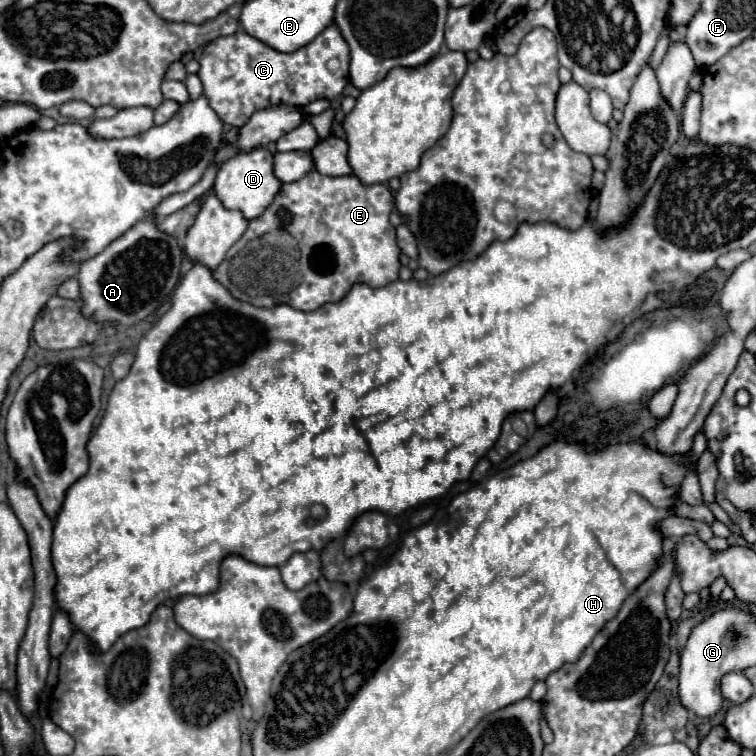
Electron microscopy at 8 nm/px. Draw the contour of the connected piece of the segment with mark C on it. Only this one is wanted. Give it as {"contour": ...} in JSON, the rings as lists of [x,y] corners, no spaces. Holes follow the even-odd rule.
{"contour":[[[330,24],[310,44],[296,52],[278,52],[254,36],[238,30],[220,40],[212,40],[200,58],[198,76],[204,84],[204,96],[210,108],[228,124],[244,126],[248,118],[264,108],[276,104],[306,106],[314,100],[334,100],[348,84],[350,48],[342,38],[336,24]],[[332,60],[340,60],[340,66],[332,66]]]}

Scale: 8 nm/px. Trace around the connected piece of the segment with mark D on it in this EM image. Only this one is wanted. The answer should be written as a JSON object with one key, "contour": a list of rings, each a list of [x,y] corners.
{"contour":[[[254,148],[250,152],[238,152],[234,158],[226,160],[220,166],[220,172],[214,182],[214,194],[226,208],[242,210],[242,214],[252,220],[268,208],[280,186],[282,182],[274,176],[274,154],[266,148]]]}

